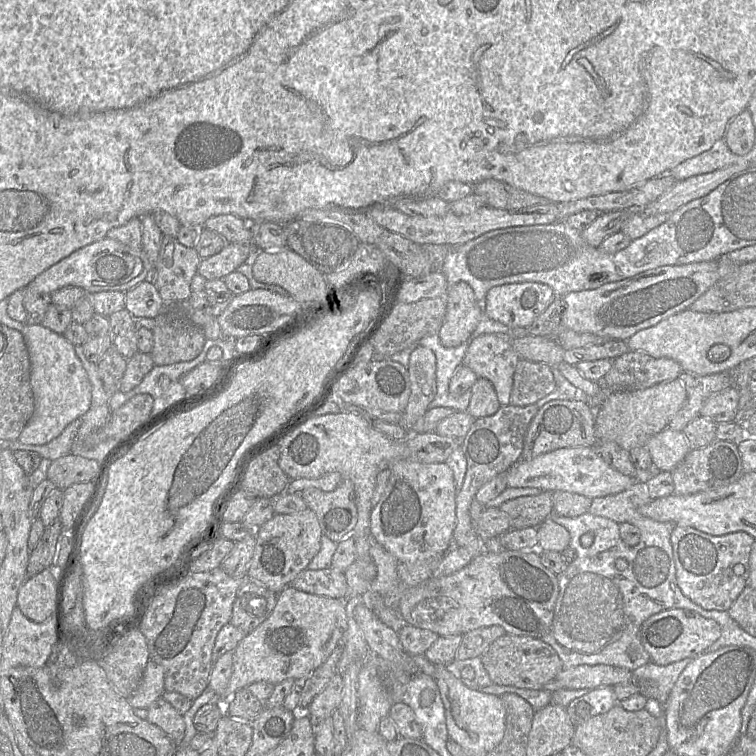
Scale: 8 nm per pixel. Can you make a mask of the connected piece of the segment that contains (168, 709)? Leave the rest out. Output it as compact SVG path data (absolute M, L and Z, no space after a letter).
M162 696L148 707L147 720L162 729L176 747L179 747L185 735L185 721L183 716Z

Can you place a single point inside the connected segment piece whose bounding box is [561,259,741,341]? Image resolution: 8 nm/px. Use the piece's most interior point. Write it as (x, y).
(617, 310)

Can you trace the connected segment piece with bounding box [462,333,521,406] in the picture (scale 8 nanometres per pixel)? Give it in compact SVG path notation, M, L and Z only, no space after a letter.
M502 333L483 334L470 338L470 343L462 362L462 365L470 368L478 378L485 378L492 383L498 401L502 406L510 404L513 376L516 366L521 360L514 351L511 340L512 338L508 334Z

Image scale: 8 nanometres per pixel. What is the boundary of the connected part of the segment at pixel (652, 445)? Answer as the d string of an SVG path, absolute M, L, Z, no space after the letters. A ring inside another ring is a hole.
M665 428L652 436L645 447L649 451L653 469L672 472L691 451L683 431Z

